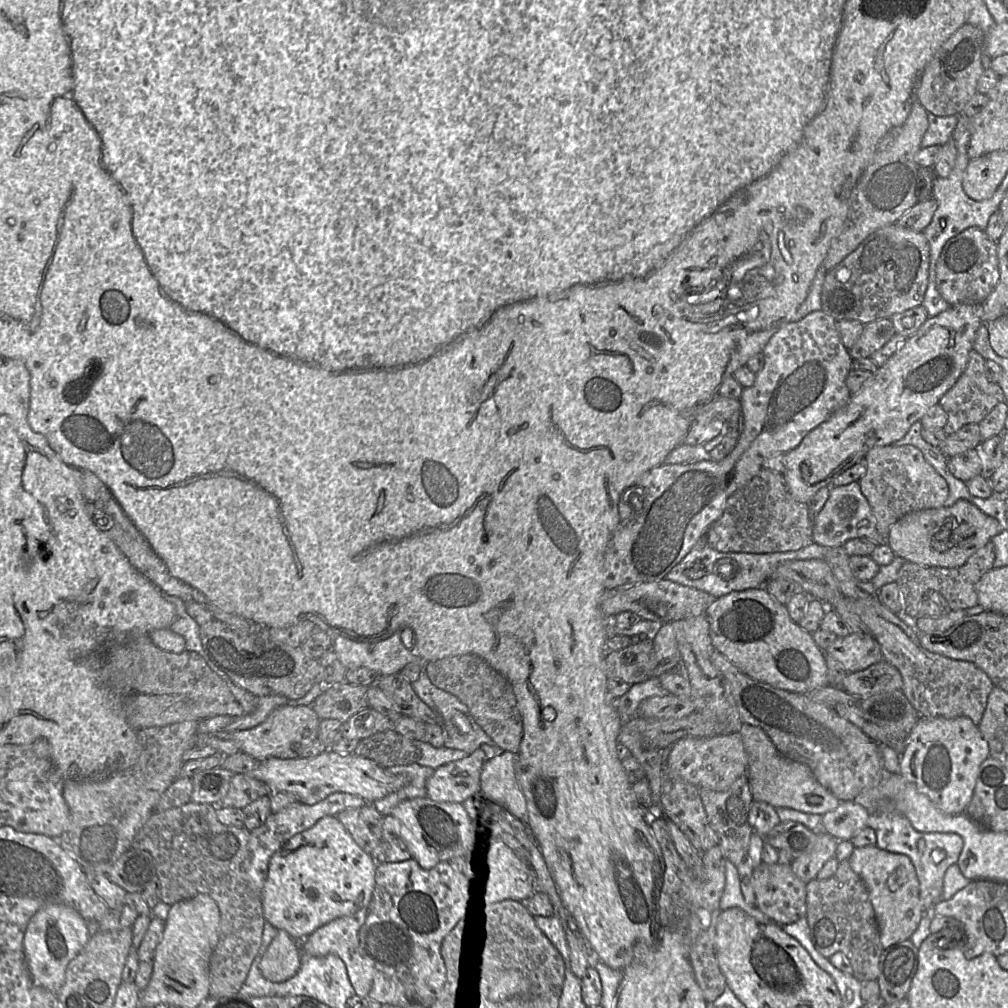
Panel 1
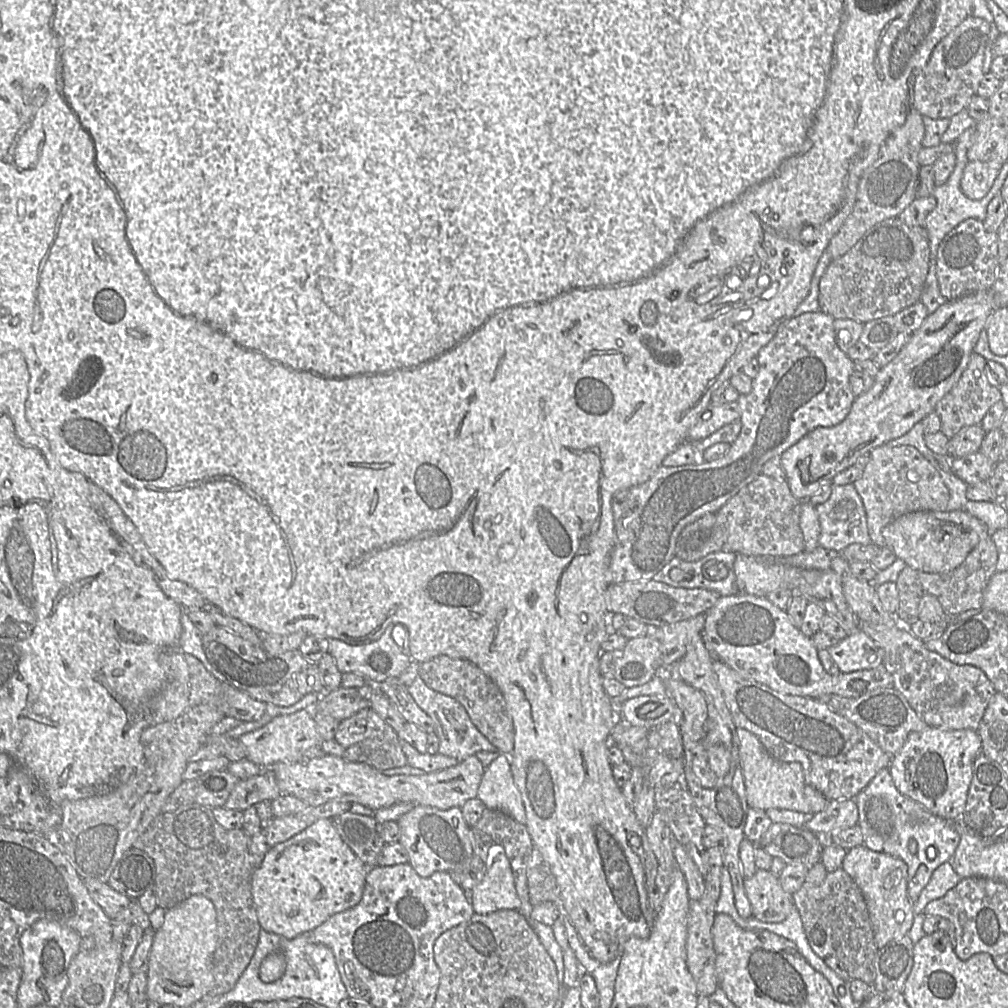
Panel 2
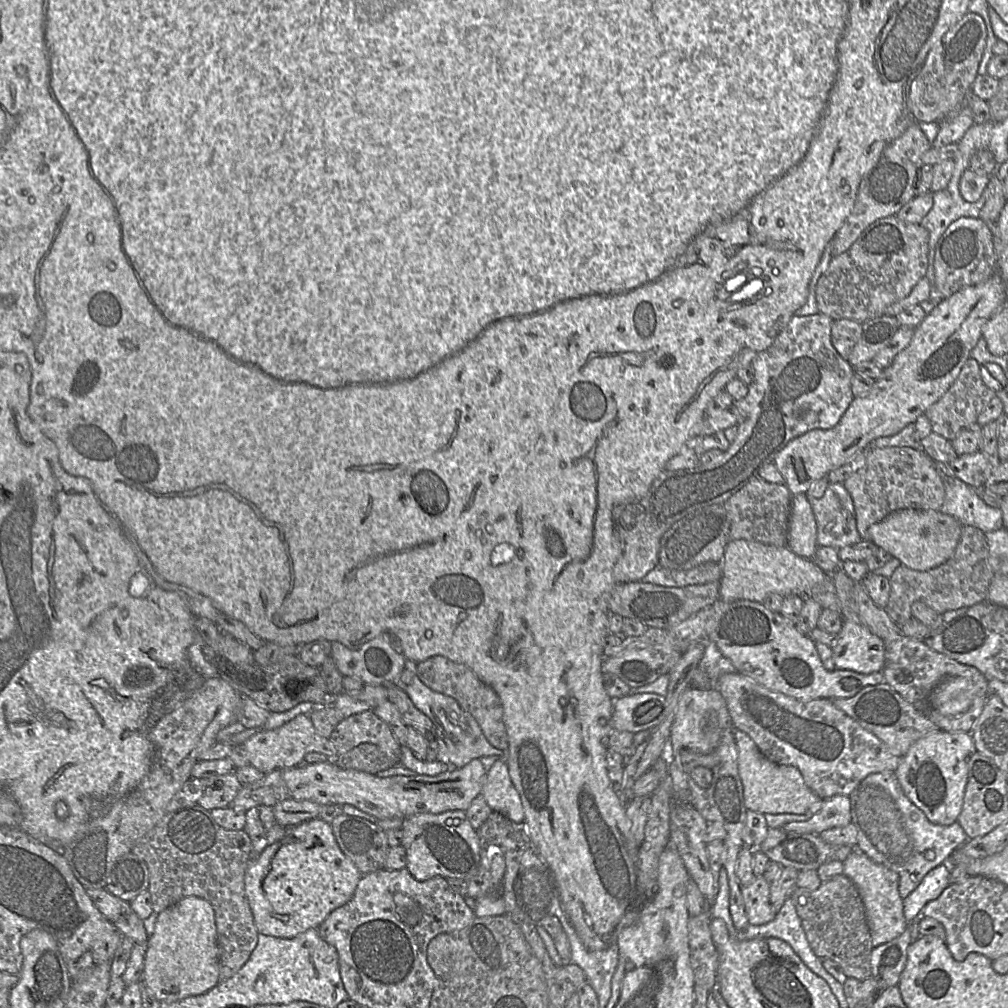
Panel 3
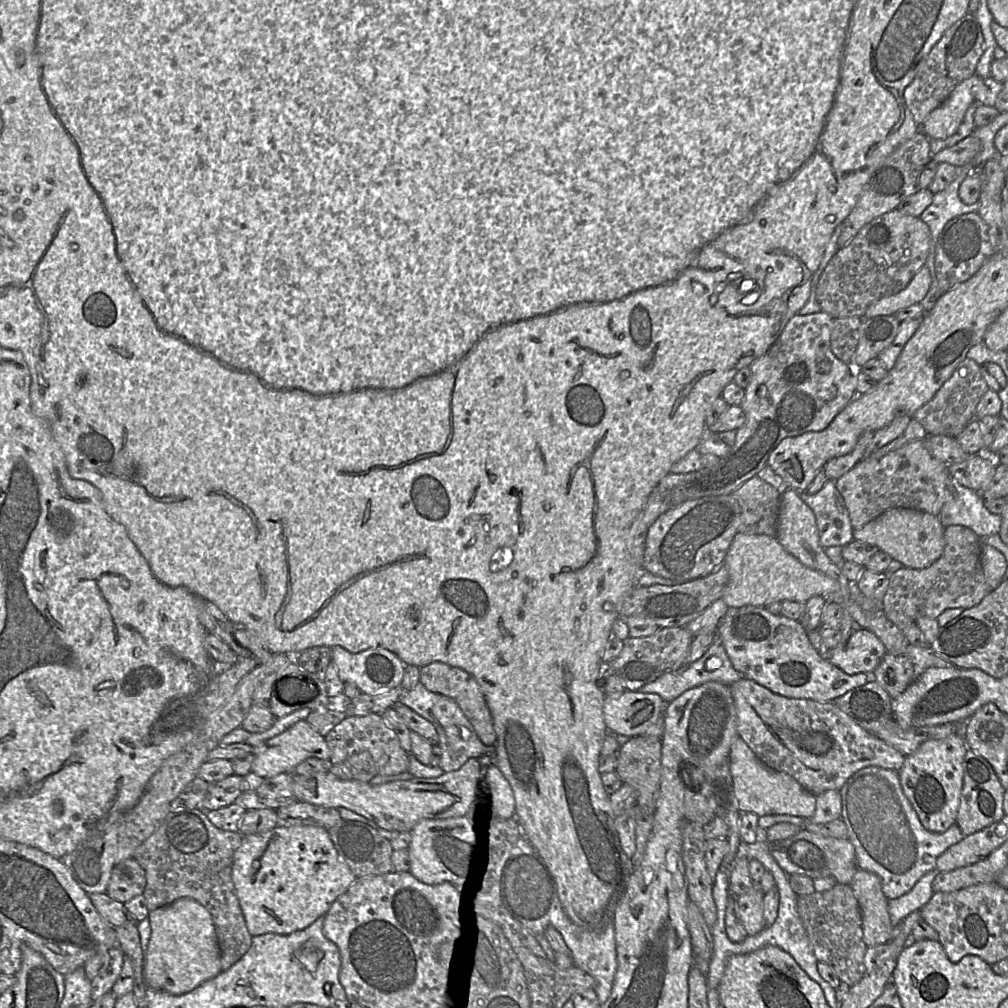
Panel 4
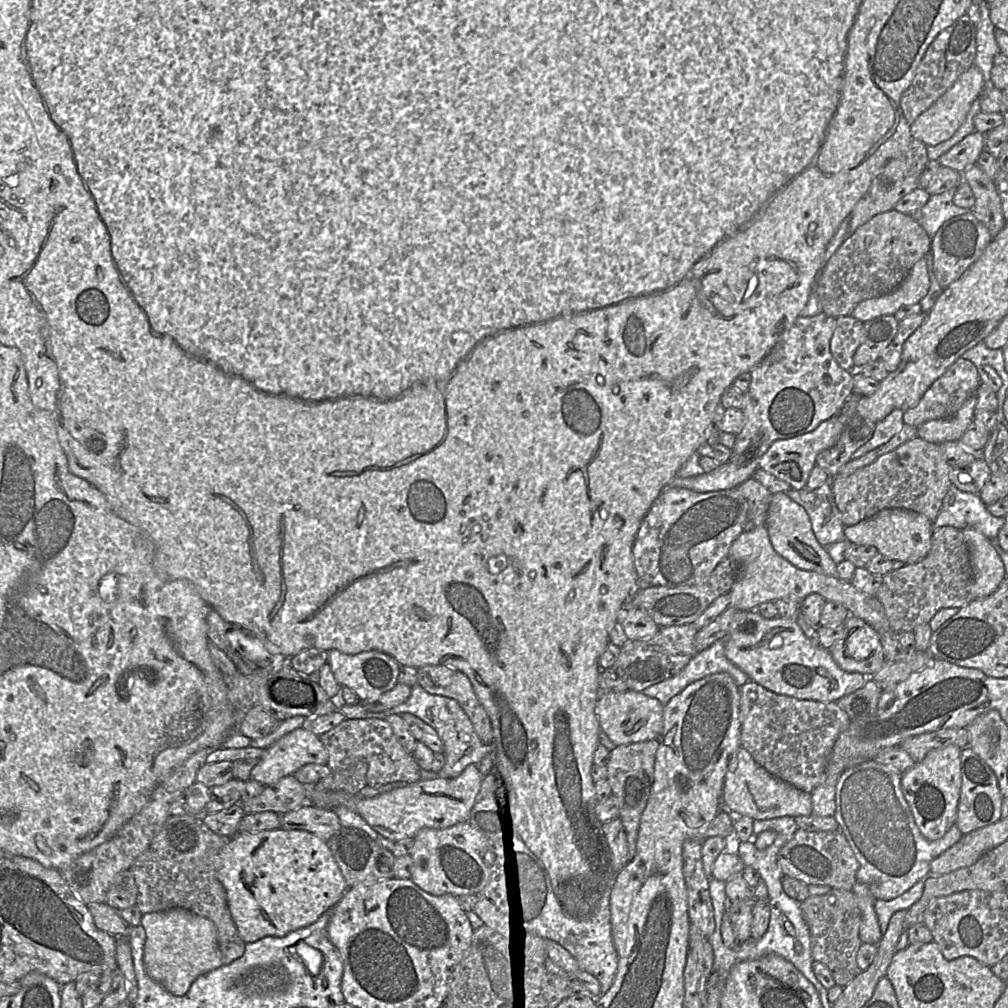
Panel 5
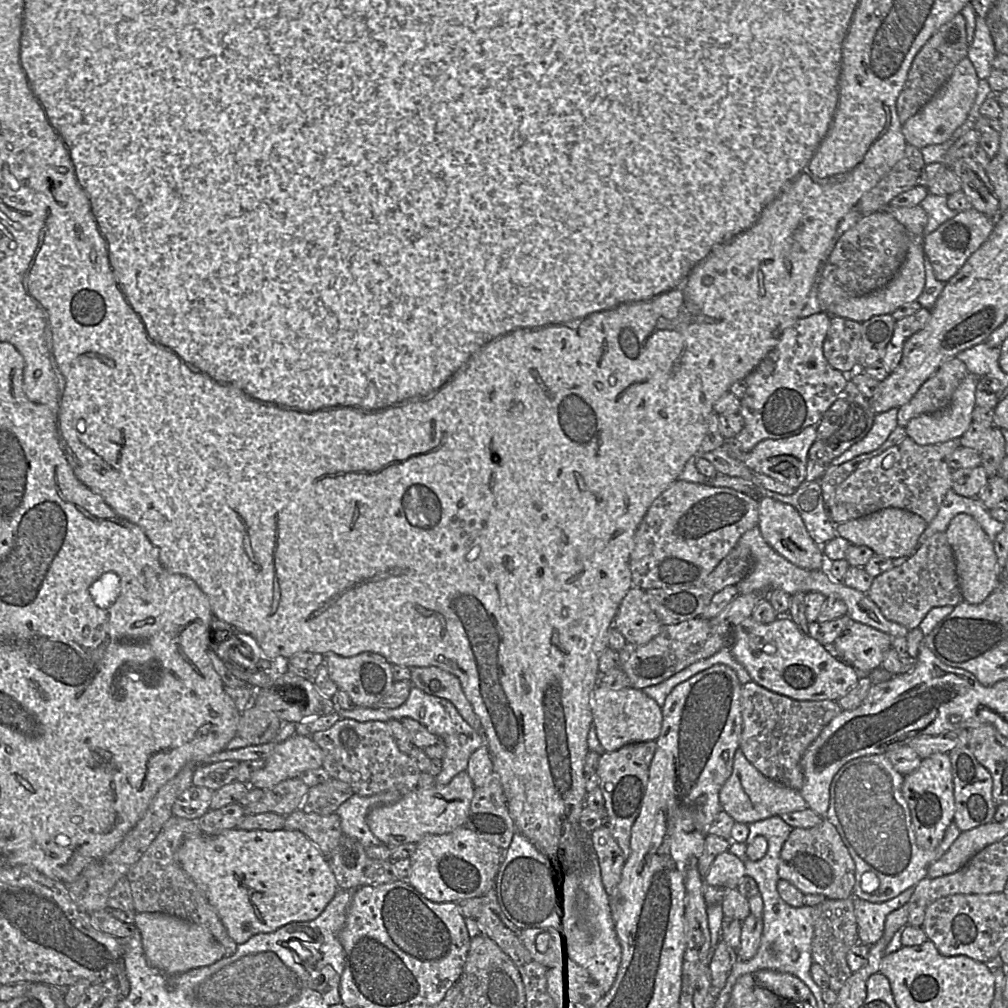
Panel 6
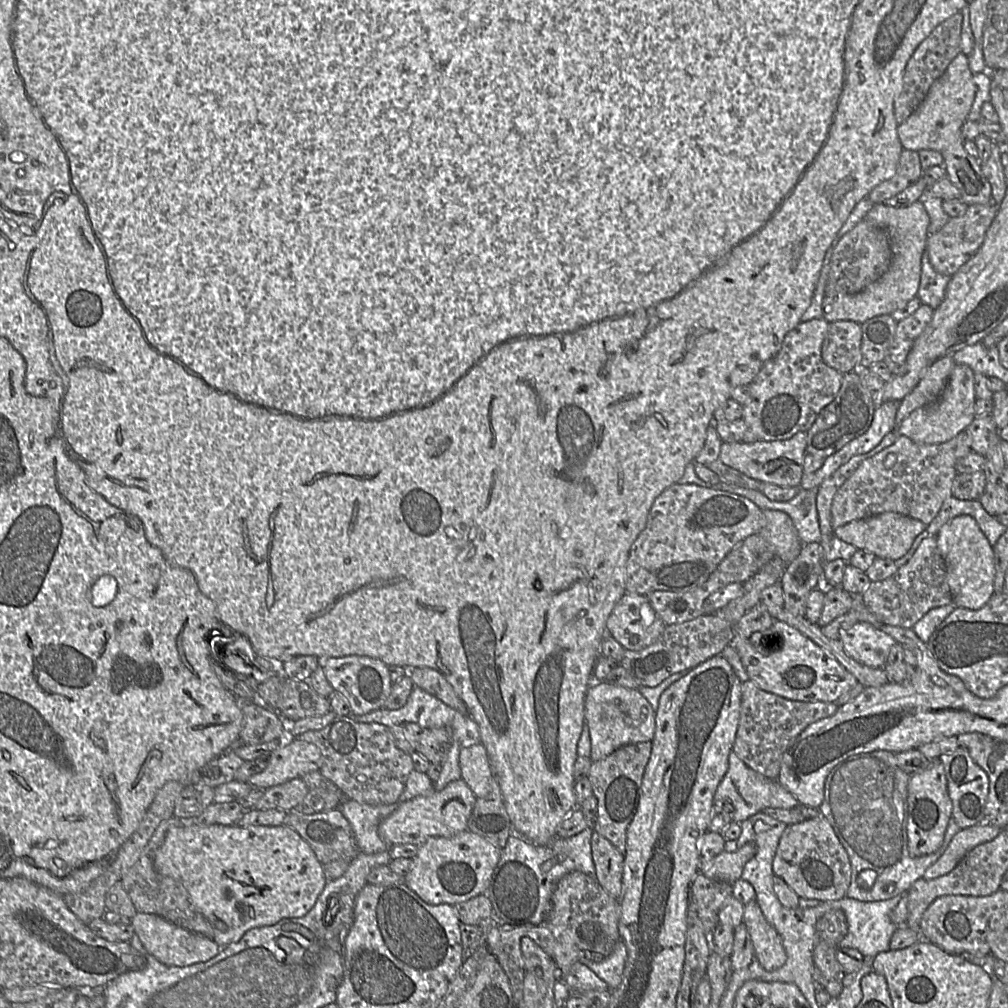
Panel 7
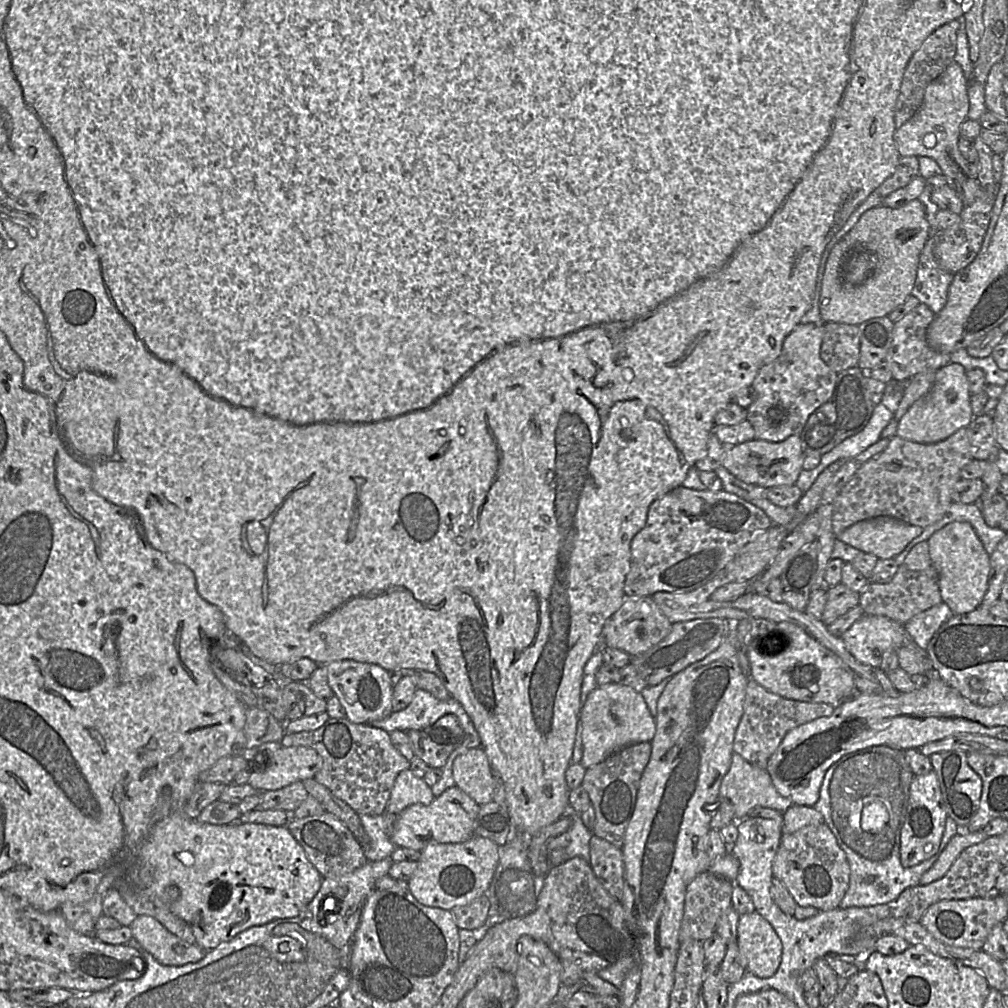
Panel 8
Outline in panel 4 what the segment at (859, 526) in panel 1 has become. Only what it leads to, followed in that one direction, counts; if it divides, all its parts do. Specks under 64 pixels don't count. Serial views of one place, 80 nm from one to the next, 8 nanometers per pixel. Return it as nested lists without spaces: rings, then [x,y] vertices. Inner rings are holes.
[[[828,480],[815,494],[804,491],[799,496],[815,515],[819,542],[823,548],[843,547],[854,540],[849,513],[835,480]]]

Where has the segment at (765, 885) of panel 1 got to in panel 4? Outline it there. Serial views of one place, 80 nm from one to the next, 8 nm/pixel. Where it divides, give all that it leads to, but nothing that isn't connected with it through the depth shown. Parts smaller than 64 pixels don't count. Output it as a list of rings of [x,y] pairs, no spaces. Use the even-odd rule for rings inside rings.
[[[753,883],[747,892],[735,899],[735,915],[749,936],[766,928],[763,915],[764,895],[761,888]]]

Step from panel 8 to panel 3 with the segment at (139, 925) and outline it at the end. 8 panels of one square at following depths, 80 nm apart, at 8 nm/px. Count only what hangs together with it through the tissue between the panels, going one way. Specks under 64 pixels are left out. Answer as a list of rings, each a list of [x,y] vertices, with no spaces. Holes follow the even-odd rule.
[[[197,896],[184,897],[157,916],[154,933],[146,944],[141,984],[158,1001],[173,1002],[203,994],[218,983],[219,949],[213,906]]]

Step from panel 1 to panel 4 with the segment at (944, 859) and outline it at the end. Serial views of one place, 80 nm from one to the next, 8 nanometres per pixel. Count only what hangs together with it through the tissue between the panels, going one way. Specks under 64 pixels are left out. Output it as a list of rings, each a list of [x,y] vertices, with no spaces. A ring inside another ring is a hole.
[[[879,766],[864,767],[847,779],[839,793],[842,800],[840,819],[846,824],[848,840],[855,848],[857,866],[880,878],[883,893],[889,900],[899,898],[910,891],[922,876],[936,868],[937,858],[946,849],[965,837],[957,823],[943,833],[928,831],[905,796],[898,771]]]

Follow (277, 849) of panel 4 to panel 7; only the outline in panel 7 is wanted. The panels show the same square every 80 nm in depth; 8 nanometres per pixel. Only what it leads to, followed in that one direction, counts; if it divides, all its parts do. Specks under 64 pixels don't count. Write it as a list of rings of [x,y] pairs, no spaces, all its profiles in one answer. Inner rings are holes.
[[[179,822],[168,828],[163,843],[155,851],[153,865],[160,875],[183,884],[194,907],[210,923],[212,939],[220,947],[239,941],[250,929],[272,926],[285,918],[305,916],[328,882],[324,867],[310,845],[293,828],[285,825],[200,826],[194,822]]]

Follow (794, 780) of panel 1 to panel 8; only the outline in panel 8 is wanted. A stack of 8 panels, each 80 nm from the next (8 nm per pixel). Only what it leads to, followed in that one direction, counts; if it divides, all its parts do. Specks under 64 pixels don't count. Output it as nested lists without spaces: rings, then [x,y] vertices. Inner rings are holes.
[[[735,753],[731,757],[730,768],[721,781],[719,798],[731,802],[734,807],[734,819],[737,821],[747,818],[749,812],[755,807],[775,809],[783,813],[793,805],[790,799],[778,793],[766,770],[753,766]]]

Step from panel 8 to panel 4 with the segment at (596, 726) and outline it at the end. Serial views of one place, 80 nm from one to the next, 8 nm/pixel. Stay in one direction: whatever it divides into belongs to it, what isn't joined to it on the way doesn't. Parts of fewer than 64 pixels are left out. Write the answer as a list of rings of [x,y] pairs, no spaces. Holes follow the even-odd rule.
[[[625,690],[619,695],[605,697],[604,722],[609,733],[617,738],[643,736],[663,716],[666,705],[658,694]]]

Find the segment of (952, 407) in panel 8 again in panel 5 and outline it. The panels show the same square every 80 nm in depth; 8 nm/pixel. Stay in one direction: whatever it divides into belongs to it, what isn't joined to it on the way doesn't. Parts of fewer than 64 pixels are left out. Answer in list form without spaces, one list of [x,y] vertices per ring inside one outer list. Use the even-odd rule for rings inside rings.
[[[976,394],[969,397],[961,408],[951,417],[929,420],[917,427],[917,437],[942,444],[947,441],[959,441],[974,420]]]

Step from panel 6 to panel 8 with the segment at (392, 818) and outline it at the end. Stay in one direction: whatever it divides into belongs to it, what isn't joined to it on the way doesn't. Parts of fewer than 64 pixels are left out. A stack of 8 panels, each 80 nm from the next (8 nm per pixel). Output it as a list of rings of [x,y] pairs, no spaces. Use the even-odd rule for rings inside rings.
[[[457,786],[435,797],[429,805],[420,803],[405,808],[393,823],[391,840],[397,847],[422,851],[428,843],[462,843],[474,836],[480,806]]]

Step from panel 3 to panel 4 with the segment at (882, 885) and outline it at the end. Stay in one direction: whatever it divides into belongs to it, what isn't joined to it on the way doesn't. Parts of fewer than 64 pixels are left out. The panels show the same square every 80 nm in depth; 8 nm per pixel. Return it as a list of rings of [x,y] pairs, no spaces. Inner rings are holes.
[[[858,868],[850,883],[862,914],[862,930],[865,944],[876,946],[890,941],[894,936],[888,901],[882,890],[880,878]]]

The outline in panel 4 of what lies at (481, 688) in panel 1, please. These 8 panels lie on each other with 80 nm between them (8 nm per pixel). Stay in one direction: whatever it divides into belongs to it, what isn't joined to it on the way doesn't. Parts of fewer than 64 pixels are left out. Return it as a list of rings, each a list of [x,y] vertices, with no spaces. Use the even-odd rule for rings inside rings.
[[[435,661],[419,668],[419,682],[433,693],[438,693],[454,700],[472,724],[476,734],[485,745],[494,745],[497,739],[493,719],[483,692],[473,676],[461,668]]]

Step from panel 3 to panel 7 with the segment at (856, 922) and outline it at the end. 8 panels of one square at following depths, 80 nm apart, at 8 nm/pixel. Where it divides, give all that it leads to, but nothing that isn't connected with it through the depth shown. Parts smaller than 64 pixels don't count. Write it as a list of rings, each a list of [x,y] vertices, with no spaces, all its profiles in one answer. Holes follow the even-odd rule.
[[[841,909],[826,912],[816,923],[813,962],[824,978],[824,990],[833,999],[839,996],[843,988],[845,972],[836,959],[836,953],[847,930],[846,916]]]

